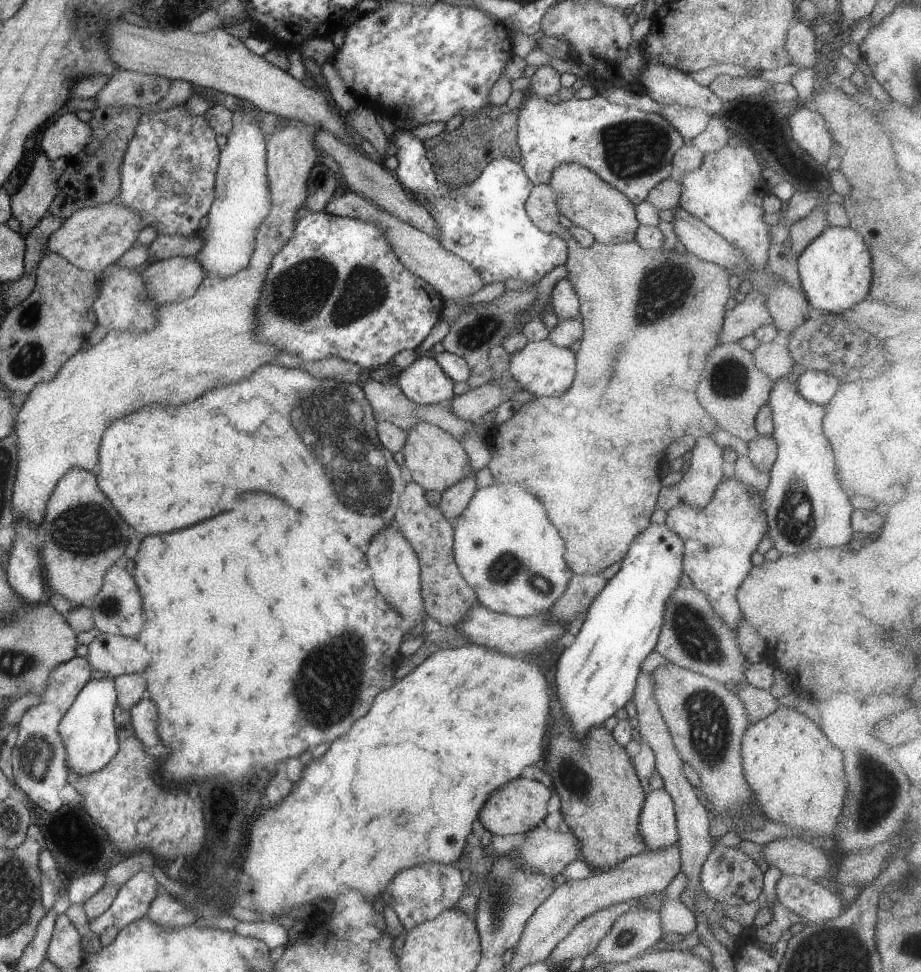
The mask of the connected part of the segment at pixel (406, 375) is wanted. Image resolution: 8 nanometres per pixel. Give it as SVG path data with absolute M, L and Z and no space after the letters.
M421 356L404 369L397 382L404 394L419 405L452 401L455 382L434 357Z

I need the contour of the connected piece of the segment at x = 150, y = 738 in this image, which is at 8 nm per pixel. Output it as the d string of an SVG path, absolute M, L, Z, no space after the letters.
M143 698L136 706L131 708L130 712L135 735L143 742L144 746L160 744L160 738L156 736L158 710L153 700Z

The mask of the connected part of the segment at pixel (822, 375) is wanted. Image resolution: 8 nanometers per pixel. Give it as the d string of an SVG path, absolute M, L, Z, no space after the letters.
M806 370L797 378L799 393L810 402L817 405L827 405L838 392L842 380L839 373L831 375L826 371Z

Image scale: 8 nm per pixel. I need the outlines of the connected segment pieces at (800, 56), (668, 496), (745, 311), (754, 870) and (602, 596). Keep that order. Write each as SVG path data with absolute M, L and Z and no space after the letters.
M796 20L787 32L785 49L791 55L792 63L801 66L802 69L812 69L819 57L820 42L820 37L813 32L808 23Z
M713 436L698 437L690 461L690 469L684 473L680 482L675 485L661 487L657 498L658 508L667 512L678 504L690 505L691 507L704 507L712 500L713 492L724 478L722 473L723 448L718 446Z
M752 289L734 308L725 312L720 343L738 343L741 338L753 334L762 325L773 323L767 307L767 296L758 289Z
M717 845L702 863L699 877L705 893L719 904L738 906L743 905L762 896L763 888L762 869L758 862L752 859L742 849Z
M652 523L648 528L645 528L630 545L628 552L624 555L621 560L622 566L620 570L606 583L606 586L598 593L598 596L592 602L586 613L586 619L578 632L578 635L572 638L564 650L561 652L561 656L557 661L556 670L556 687L559 696L559 701L561 703L561 709L563 710L565 719L569 720L569 725L573 728L573 735L581 741L581 738L589 731L592 727L600 726L604 721L611 716L614 716L620 708L628 704L628 700L633 700L635 695L635 686L637 683L637 676L641 672L640 664L642 661L655 650L657 640L659 639L659 634L661 633L661 628L664 622L665 604L668 601L672 593L676 591L678 582L680 582L680 576L683 572L683 554L685 551L684 543L681 541L680 536L678 536L674 531L671 531L667 524L654 524Z

